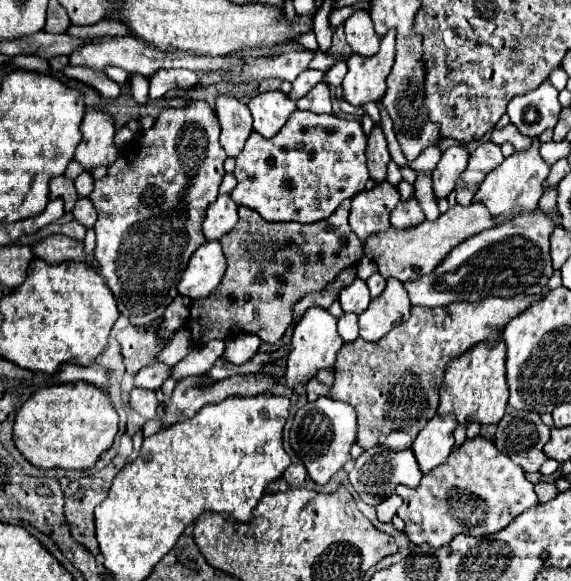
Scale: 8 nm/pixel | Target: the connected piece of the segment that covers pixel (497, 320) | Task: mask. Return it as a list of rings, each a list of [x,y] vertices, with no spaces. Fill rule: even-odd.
[[[489,296],[479,302],[453,302],[439,308],[415,306],[411,308],[411,318],[399,326],[395,326],[385,338],[379,342],[367,342],[357,338],[353,344],[343,344],[335,362],[335,382],[331,388],[331,398],[347,402],[357,412],[357,444],[361,448],[383,446],[387,450],[399,452],[411,448],[413,440],[425,428],[425,424],[435,416],[439,408],[439,388],[443,384],[445,368],[451,360],[465,354],[469,348],[479,342],[497,344],[499,332],[503,332],[505,324],[531,308],[541,296],[511,296],[511,298],[495,298]]]

